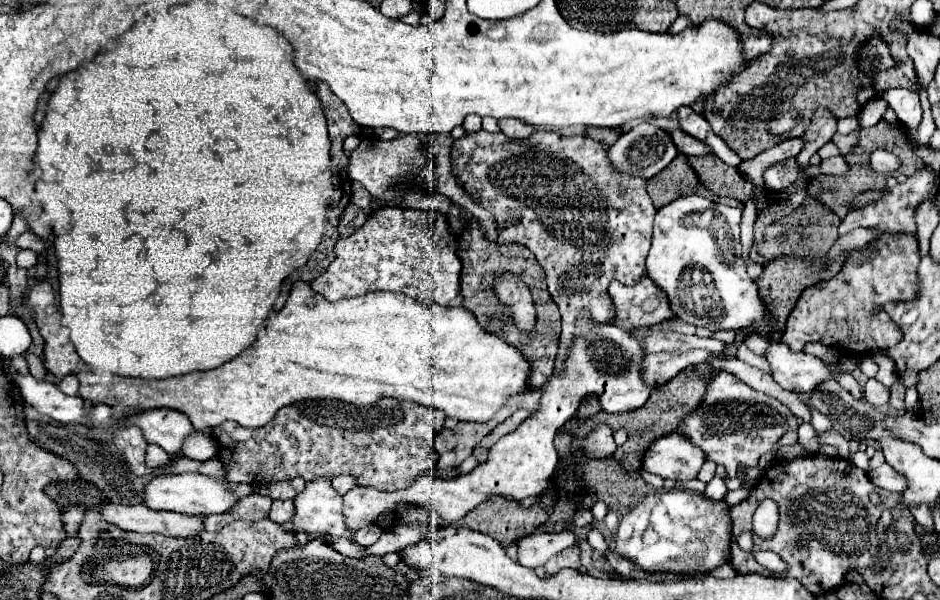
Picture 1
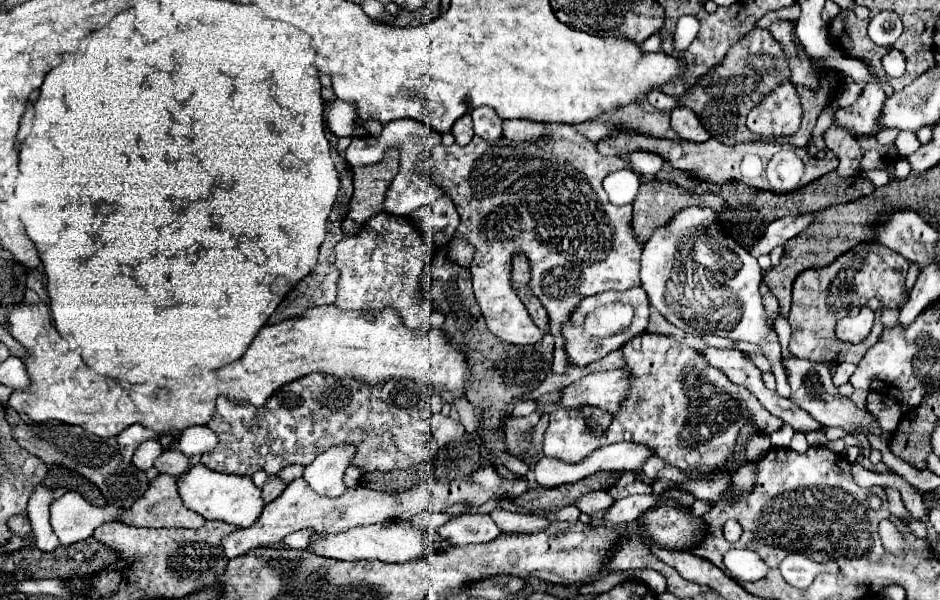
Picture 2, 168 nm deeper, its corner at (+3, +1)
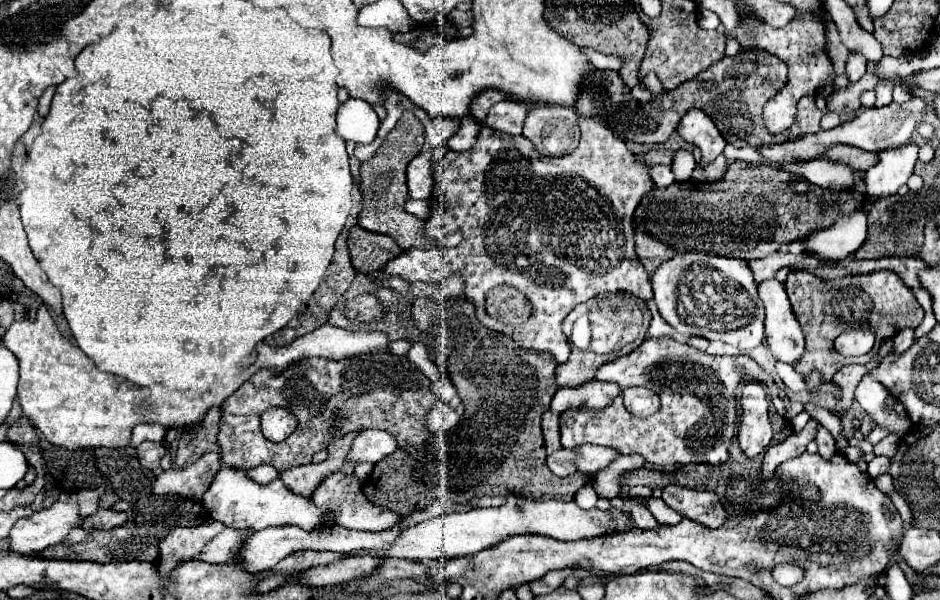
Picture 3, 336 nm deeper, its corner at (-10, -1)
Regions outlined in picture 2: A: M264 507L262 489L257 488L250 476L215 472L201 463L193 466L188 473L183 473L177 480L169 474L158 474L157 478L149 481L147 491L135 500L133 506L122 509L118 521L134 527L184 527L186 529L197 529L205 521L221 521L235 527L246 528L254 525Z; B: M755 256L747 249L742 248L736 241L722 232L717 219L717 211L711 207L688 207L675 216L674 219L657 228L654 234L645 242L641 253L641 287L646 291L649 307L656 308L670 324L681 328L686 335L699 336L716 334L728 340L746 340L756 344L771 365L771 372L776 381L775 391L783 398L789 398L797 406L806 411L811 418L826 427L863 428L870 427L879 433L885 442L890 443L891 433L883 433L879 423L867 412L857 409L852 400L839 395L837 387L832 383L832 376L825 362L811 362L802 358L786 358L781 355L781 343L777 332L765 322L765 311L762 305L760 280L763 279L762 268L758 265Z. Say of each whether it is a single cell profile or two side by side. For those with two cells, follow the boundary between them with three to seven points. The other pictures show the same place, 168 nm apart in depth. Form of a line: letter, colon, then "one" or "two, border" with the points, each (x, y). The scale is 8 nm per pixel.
A: two, border (176, 480), (177, 492), (182, 503), (205, 520)
B: two, border (782, 355), (781, 363), (791, 390), (789, 397)

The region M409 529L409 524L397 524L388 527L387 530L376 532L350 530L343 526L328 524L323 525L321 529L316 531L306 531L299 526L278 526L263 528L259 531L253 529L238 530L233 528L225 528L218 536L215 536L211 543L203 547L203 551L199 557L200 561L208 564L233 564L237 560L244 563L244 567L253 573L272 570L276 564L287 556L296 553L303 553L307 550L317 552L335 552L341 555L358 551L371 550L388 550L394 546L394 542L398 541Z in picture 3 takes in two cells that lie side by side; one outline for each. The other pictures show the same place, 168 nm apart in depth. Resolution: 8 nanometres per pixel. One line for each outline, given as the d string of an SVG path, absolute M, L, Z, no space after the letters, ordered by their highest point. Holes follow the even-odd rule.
M331 523L323 525L321 529L316 531L302 530L299 526L294 525L268 527L255 531L255 534L245 541L245 545L240 550L237 560L244 563L244 567L248 571L256 573L272 570L276 564L287 558L287 556L303 553L307 550L317 552L329 551L341 553L344 556L358 551L388 550L391 546L394 546L394 542L398 541L399 537L406 533L407 529L409 529L409 524L397 524L396 526L388 527L387 530L376 532L350 530Z
M225 528L211 540L211 543L203 547L203 551L198 557L200 561L208 564L233 564L237 561L245 541L253 534L255 534L253 529Z

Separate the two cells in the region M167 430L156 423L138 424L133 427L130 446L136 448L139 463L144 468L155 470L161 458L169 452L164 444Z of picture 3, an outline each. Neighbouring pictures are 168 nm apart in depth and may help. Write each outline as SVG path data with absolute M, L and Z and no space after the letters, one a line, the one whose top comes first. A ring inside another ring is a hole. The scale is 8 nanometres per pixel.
M156 423L138 424L133 427L130 446L138 448L148 441L164 443L167 430Z
M148 441L143 443L142 446L139 446L136 452L139 463L141 463L144 468L155 470L159 467L161 458L163 458L165 453L169 452L169 450L164 443Z

